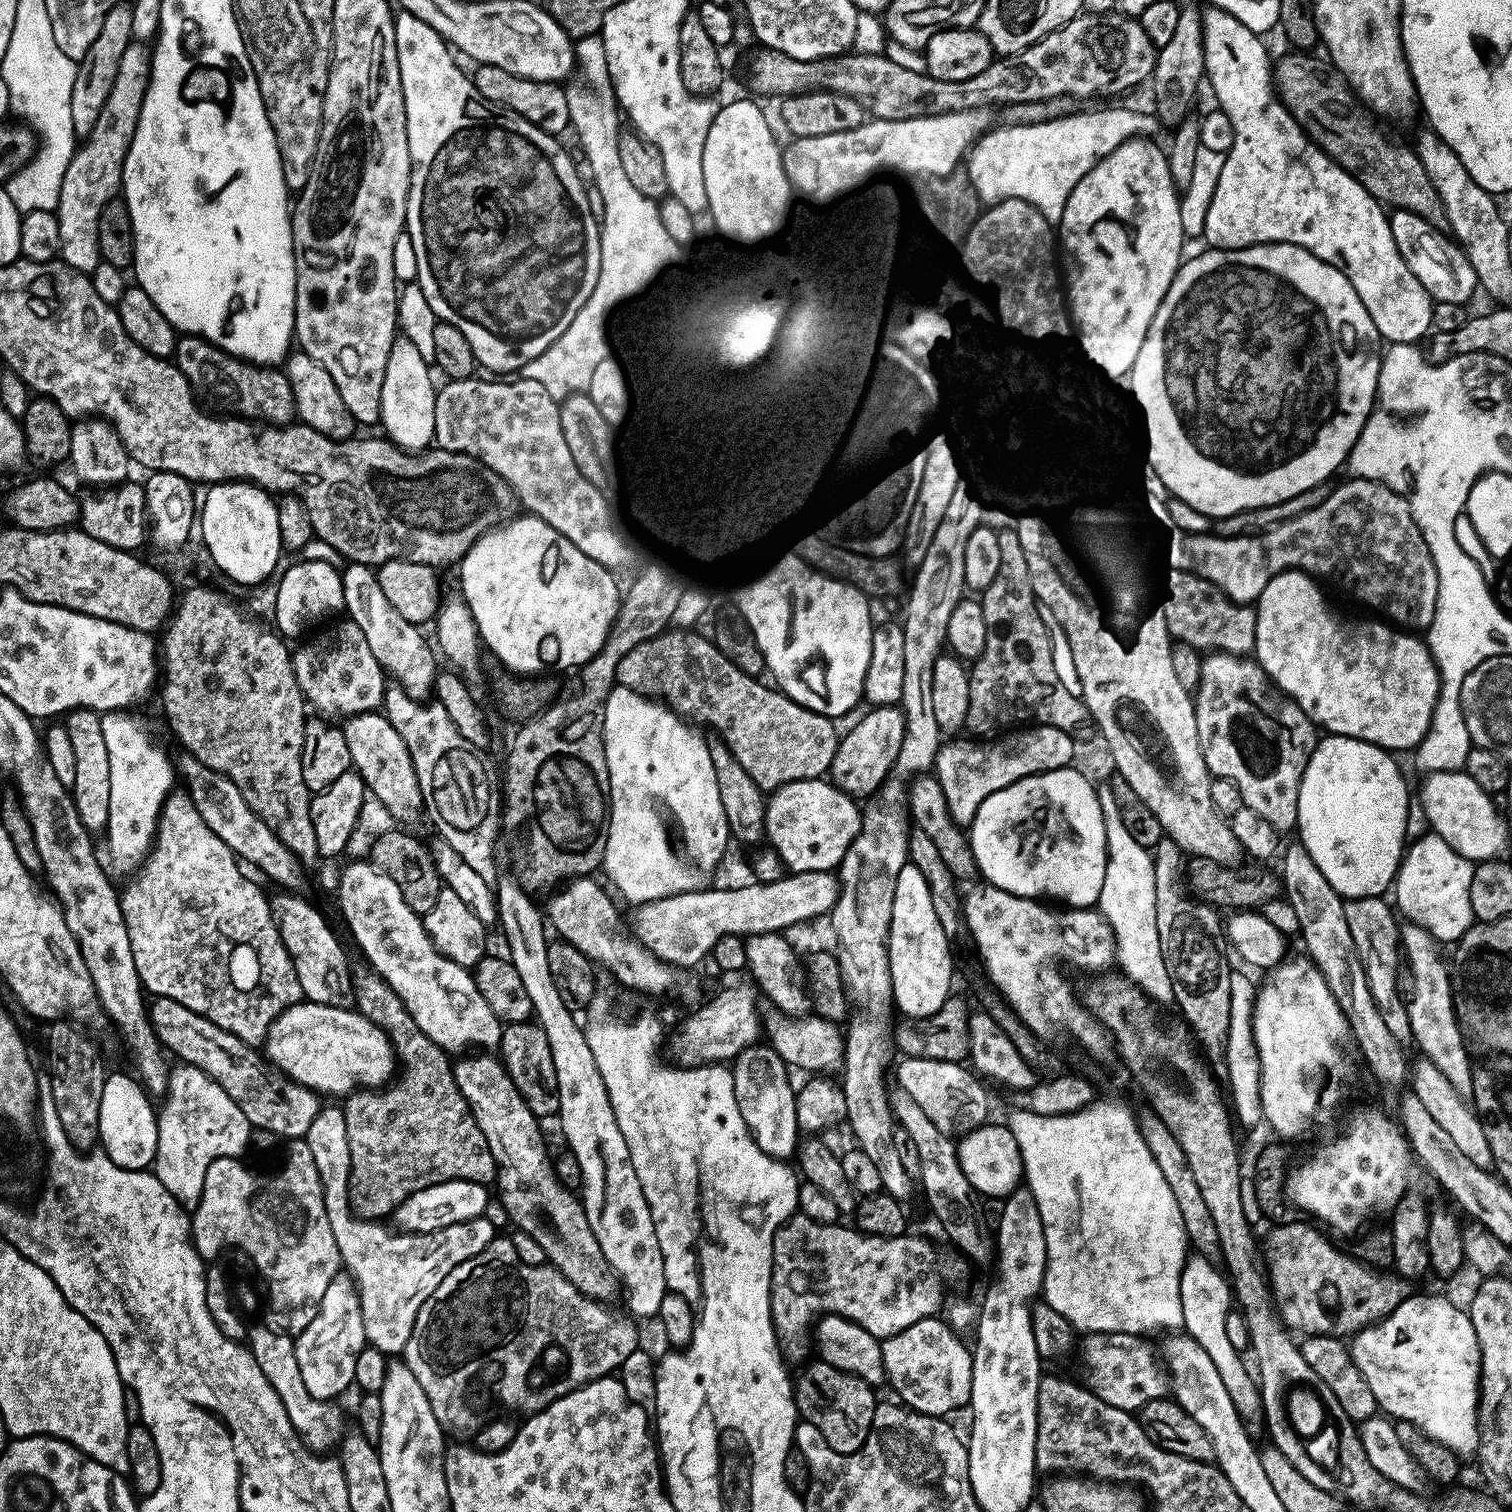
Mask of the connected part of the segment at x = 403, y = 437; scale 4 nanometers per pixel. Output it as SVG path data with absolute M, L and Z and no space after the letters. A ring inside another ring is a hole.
M424 360L414 368L414 376L390 376L390 368L384 371L382 394L380 395L380 423L383 435L397 448L409 453L420 452L433 443L434 406L436 405L437 385L432 385L432 372L429 361Z

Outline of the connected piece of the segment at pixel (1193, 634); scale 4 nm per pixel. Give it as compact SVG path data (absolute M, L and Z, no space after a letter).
M1177 568L1167 573L1168 592L1172 597L1162 604L1168 620L1169 633L1177 641L1197 650L1223 650L1233 654L1248 654L1256 646L1256 609L1237 604L1222 592L1217 592L1205 580Z

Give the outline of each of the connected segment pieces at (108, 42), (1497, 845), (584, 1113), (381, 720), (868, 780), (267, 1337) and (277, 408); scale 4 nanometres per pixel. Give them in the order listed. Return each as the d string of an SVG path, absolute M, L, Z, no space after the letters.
M124 2L115 4L106 14L98 30L98 38L94 38L94 46L90 46L88 55L79 65L74 90L70 96L70 122L74 122L74 134L78 138L91 136L98 116L106 106L106 98L110 98L110 90L114 90L114 78L118 78L118 62L122 62L126 46L134 40L131 20L132 8L127 3L124 5Z
M1433 772L1427 773L1424 789L1418 796L1418 803L1424 808L1429 829L1441 836L1460 856L1473 862L1495 860L1508 844L1508 828L1496 809L1496 804L1489 793L1474 782L1467 772Z
M508 878L508 880L501 879L499 883L495 885L494 895L496 897L496 903L498 905L498 920L499 923L504 923L504 928L508 931L508 940L512 943L512 953L510 953L510 959L512 961L512 965L516 967L518 970L518 978L522 978L522 986L526 990L526 994L530 998L530 1002L532 1003L532 1011L538 1017L538 1023L541 1028L543 1028L544 1033L546 1034L546 1038L550 1042L550 1046L552 1047L552 1053L554 1054L554 1074L558 1078L558 1098L560 1099L560 1111L558 1113L558 1121L560 1120L560 1128L564 1131L564 1140L568 1143L566 1146L567 1151L577 1156L578 1165L581 1166L581 1182L583 1184L582 1192L594 1192L594 1198L596 1198L596 1194L600 1192L600 1188L596 1188L594 1184L600 1184L600 1176L602 1176L602 1172L600 1172L600 1168L598 1168L598 1160L596 1160L596 1152L606 1152L606 1161L608 1161L608 1152L612 1154L612 1156L616 1156L616 1154L628 1154L628 1147L626 1147L623 1138L621 1137L620 1131L616 1126L616 1119L614 1118L614 1110L612 1109L612 1103L610 1102L610 1098L608 1097L608 1091L606 1090L606 1086L602 1082L602 1074L598 1070L598 1066L596 1065L596 1059L594 1058L594 1054L590 1050L590 1046L588 1045L588 1036L586 1035L585 1029L584 1032L582 1029L576 1025L577 1017L569 1010L566 1006L566 1002L562 1002L562 997L558 994L558 986L554 982L554 978L550 974L550 962L548 961L548 949L546 947L546 939L544 940L544 928L540 925L540 916L535 912L534 909L528 905L529 897L525 895L522 891L519 884L516 883L515 879Z
M358 712L347 717L342 727L346 746L350 746L352 768L360 773L365 789L372 792L400 820L416 820L422 816L424 797L420 794L420 783L411 762L410 750L406 748L401 734L384 714Z
M878 706L870 711L853 726L852 732L843 735L830 769L831 783L853 798L872 798L879 793L896 765L896 755L904 741L904 714L899 707Z
M267 1326L253 1327L250 1332L250 1351L252 1357L262 1366L262 1372L274 1386L276 1393L282 1398L282 1404L286 1406L286 1412L296 1432L303 1437L309 1445L332 1444L335 1445L341 1439L340 1412L335 1403L314 1398L306 1390L302 1382L302 1376L298 1370L296 1350L291 1335L272 1331Z
M181 335L176 341L174 363L180 369L182 375L188 379L188 383L199 386L204 380L204 392L208 400L216 408L221 408L221 413L235 414L240 418L247 418L252 422L263 422L268 426L287 426L293 423L296 416L296 399L292 393L292 383L283 371L272 366L249 364L246 360L239 360L237 356L230 356L221 348L215 348L207 340L198 336Z

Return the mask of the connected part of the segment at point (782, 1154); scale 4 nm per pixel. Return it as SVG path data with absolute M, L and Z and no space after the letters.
M757 1042L748 1045L733 1057L731 1063L734 1078L734 1096L739 1113L746 1122L756 1144L767 1156L785 1161L797 1153L800 1131L797 1124L796 1090L788 1078L790 1073L784 1059L770 1044Z

